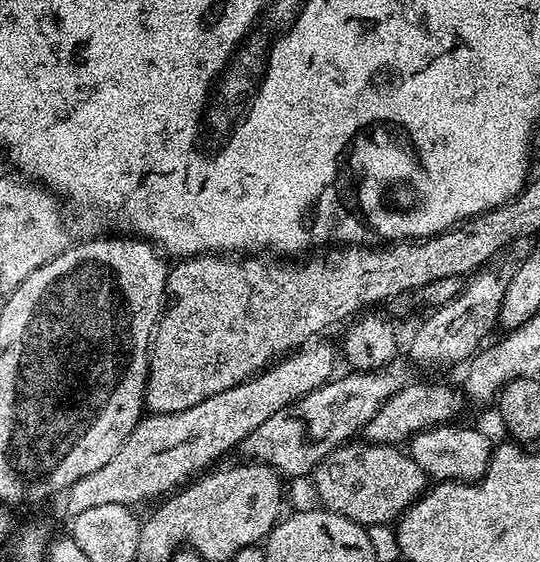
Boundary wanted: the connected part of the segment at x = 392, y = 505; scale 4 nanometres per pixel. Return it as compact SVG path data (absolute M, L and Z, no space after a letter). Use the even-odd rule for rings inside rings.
M344 443L317 466L313 479L320 494L336 489L347 501L375 517L402 514L415 504L429 488L427 473L418 456L402 453L394 444ZM419 460L419 461L418 461Z

